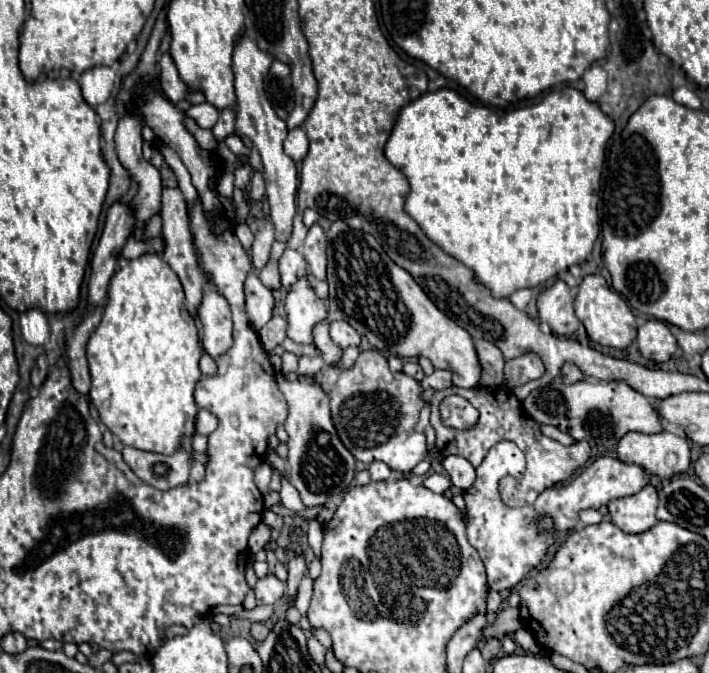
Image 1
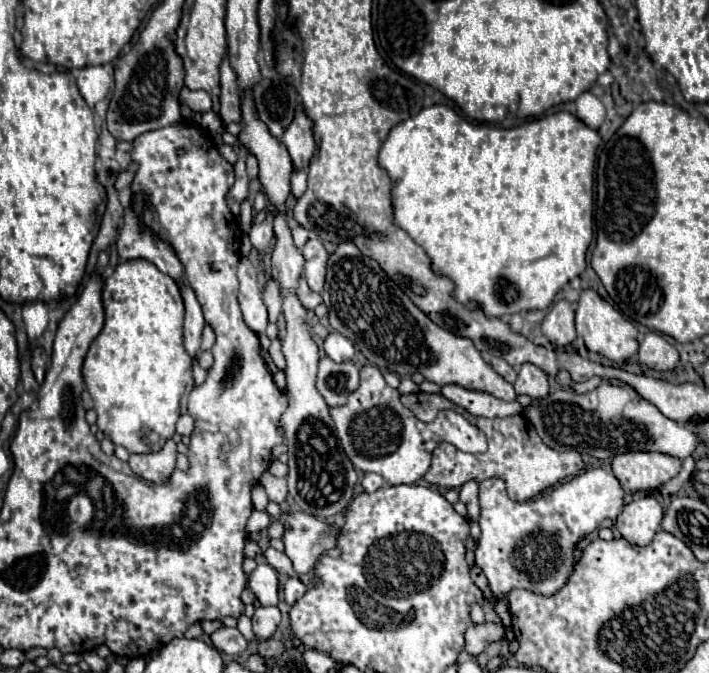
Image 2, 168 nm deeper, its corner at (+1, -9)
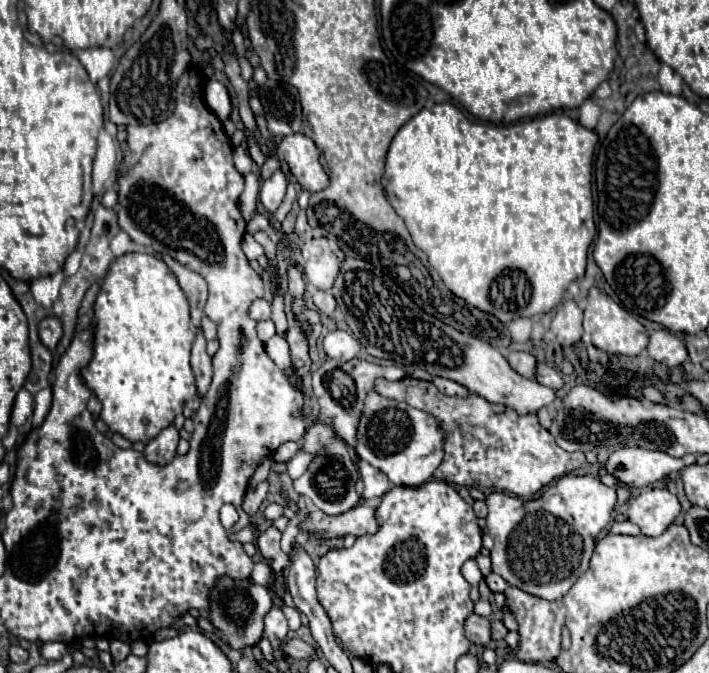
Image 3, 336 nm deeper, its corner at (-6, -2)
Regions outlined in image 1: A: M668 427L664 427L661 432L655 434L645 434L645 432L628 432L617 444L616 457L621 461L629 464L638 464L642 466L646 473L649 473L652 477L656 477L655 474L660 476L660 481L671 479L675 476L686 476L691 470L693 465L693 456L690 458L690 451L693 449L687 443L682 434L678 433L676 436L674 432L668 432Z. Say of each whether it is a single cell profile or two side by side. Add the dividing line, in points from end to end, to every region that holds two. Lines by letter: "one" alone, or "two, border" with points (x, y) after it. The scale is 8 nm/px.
A: one

